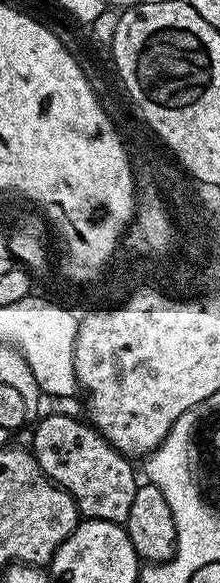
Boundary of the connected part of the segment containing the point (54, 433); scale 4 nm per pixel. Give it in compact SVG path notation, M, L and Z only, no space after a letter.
M67 414L40 417L35 435L29 443L37 464L77 504L84 519L96 518L102 522L126 523L133 496L140 483L128 459L101 437L99 431L86 421L78 422Z

